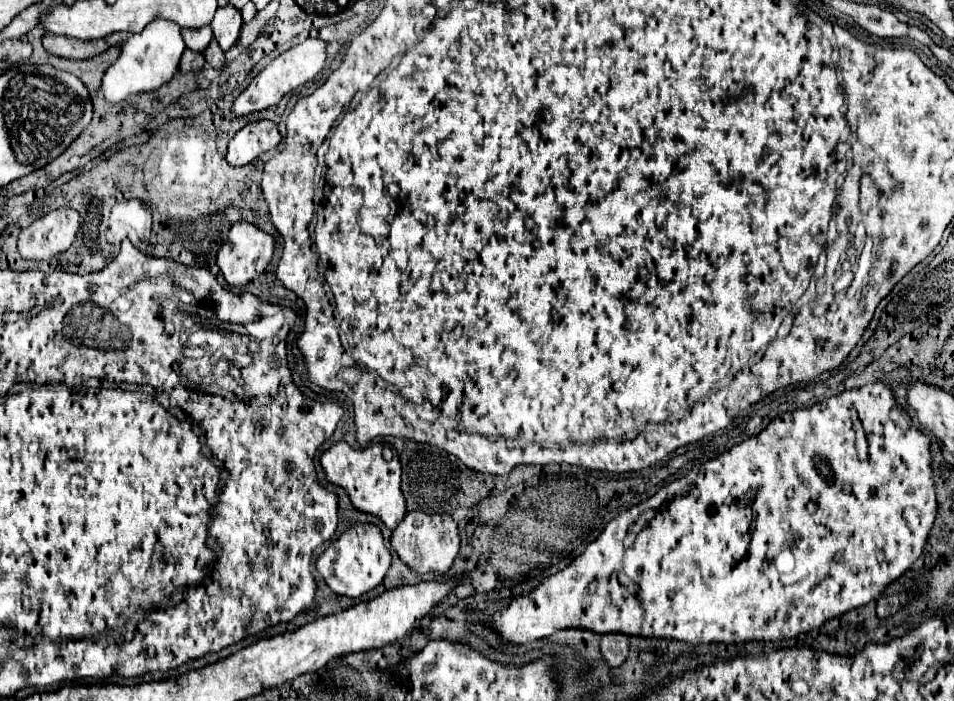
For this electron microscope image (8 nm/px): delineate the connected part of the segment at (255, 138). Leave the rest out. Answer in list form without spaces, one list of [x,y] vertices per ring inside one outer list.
[[[254,121],[244,125],[228,145],[226,161],[234,167],[252,163],[260,153],[274,149],[282,135],[274,121]]]

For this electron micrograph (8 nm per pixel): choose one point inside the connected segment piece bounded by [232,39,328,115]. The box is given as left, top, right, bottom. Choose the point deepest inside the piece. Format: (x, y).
(294, 67)

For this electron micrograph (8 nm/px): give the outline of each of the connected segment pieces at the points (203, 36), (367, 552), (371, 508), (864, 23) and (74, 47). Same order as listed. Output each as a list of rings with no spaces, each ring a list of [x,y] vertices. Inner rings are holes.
[[[200,27],[198,31],[182,31],[182,39],[184,39],[188,49],[192,49],[196,53],[202,53],[208,47],[208,43],[212,41],[212,29],[210,27]]]
[[[354,523],[316,561],[316,567],[320,575],[326,579],[328,587],[334,593],[346,597],[362,597],[364,593],[376,589],[386,577],[390,565],[392,565],[392,555],[384,543],[382,531],[370,523]]]
[[[334,443],[320,457],[320,465],[326,479],[348,491],[352,505],[358,511],[376,515],[388,529],[396,529],[406,515],[406,499],[400,489],[400,457],[394,455],[392,461],[382,457],[382,445],[370,445],[366,449],[352,449],[348,443]]]
[[[858,5],[856,23],[876,37],[909,37],[920,42],[926,38],[924,31],[919,31],[918,27],[908,27],[906,23],[900,23],[892,13],[874,5]]]
[[[50,33],[44,35],[42,43],[48,53],[52,53],[56,57],[64,57],[64,59],[88,59],[88,57],[100,53],[96,49],[96,41],[58,37],[58,35],[50,35]]]

